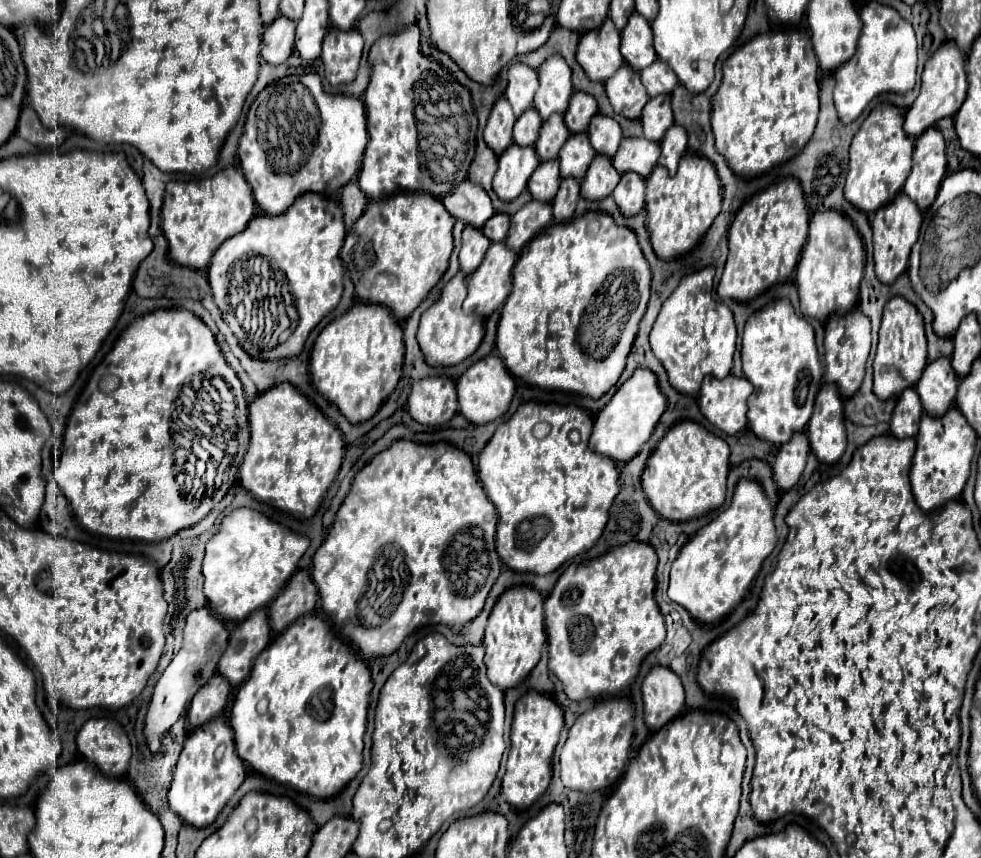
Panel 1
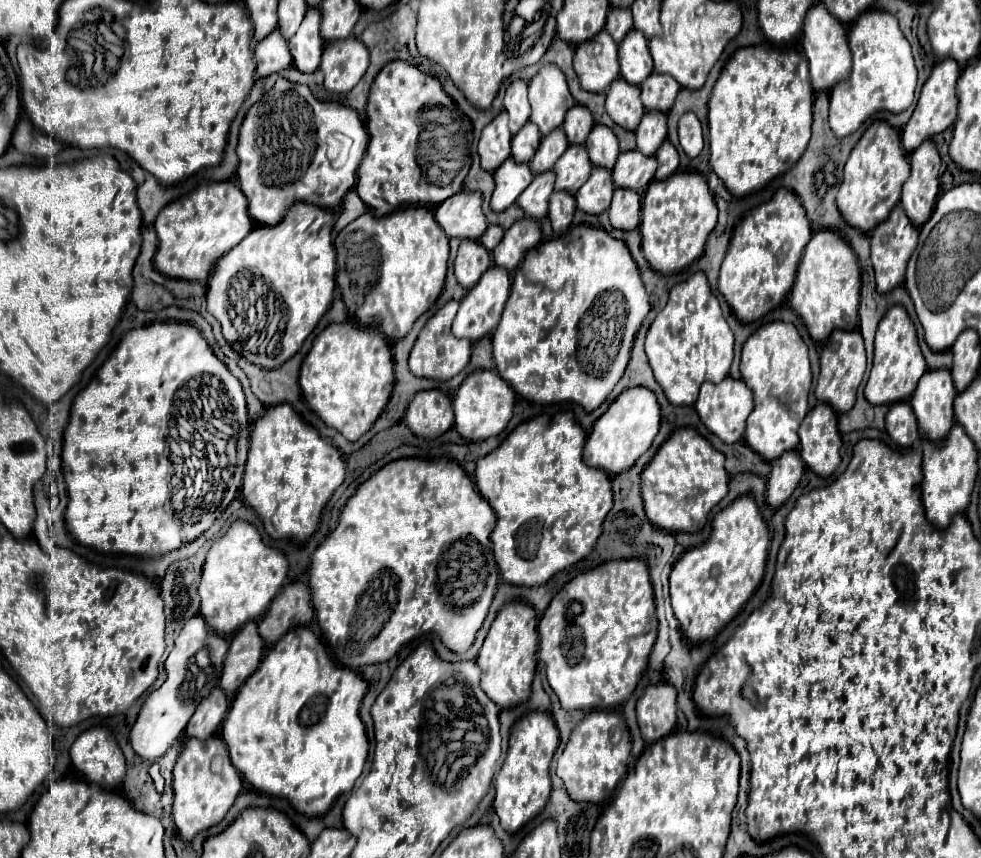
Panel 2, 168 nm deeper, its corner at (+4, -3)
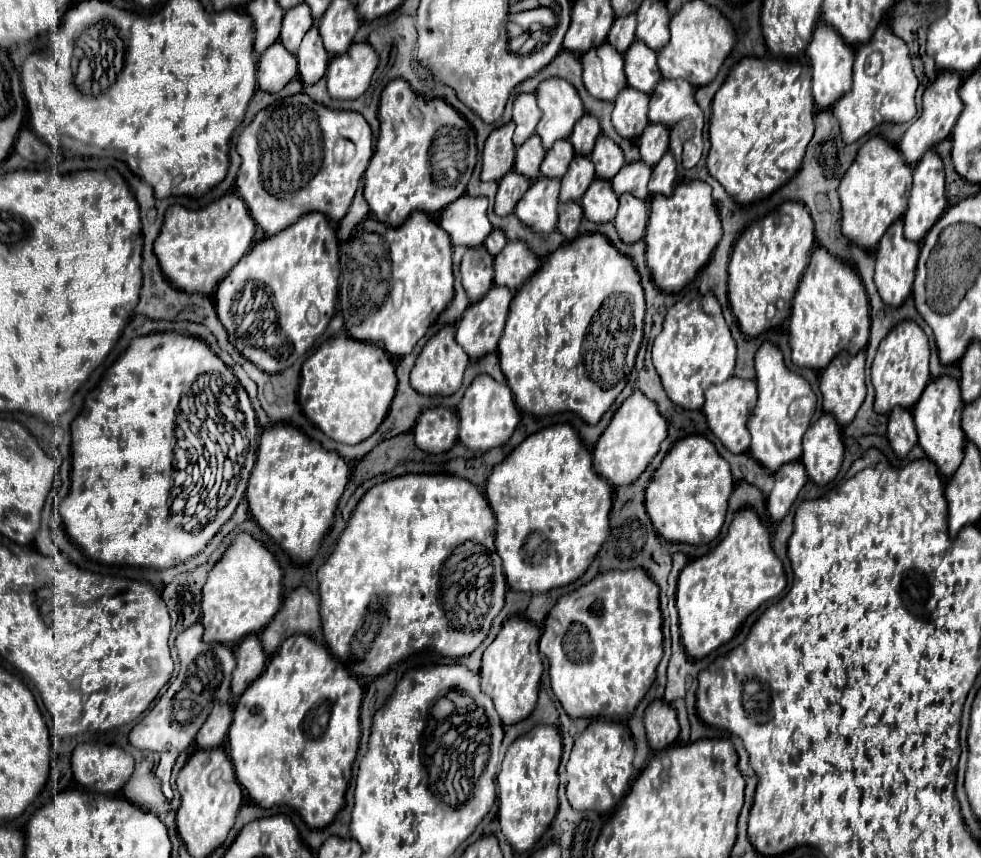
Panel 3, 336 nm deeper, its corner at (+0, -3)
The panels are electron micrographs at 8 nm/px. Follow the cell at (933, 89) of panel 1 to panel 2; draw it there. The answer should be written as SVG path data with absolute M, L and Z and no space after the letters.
M943 59L933 67L929 79L925 81L925 85L921 89L921 97L919 97L919 103L917 103L911 119L901 129L901 141L903 141L903 147L907 153L915 151L915 145L921 145L925 139L931 139L933 135L945 131L947 127L951 127L955 123L957 105L959 105L959 97L957 97L959 73L961 73L961 67L957 65L957 61L951 61L951 59Z

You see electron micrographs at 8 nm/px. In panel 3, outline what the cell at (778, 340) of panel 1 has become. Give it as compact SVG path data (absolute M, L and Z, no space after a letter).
M765 341L755 355L755 369L759 399L747 421L747 429L751 433L749 455L769 473L775 473L787 461L801 459L801 437L811 423L817 397L801 375L795 375L785 367L781 351L769 341Z

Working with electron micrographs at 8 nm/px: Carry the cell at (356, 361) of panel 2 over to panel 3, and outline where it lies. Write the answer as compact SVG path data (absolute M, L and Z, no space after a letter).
M337 335L323 341L303 363L299 405L305 417L327 437L345 445L355 445L377 431L395 395L395 385L395 367L383 349L373 343L355 341L347 335Z

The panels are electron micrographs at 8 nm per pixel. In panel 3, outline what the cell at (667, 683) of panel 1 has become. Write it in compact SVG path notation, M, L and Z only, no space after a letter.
M653 701L645 711L645 731L649 747L653 751L663 751L671 747L679 737L677 713L669 703Z

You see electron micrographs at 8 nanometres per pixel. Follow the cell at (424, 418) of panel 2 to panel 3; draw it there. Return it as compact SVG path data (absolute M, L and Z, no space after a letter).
M435 407L421 413L415 429L415 443L421 451L437 455L449 451L457 443L459 417L451 409Z

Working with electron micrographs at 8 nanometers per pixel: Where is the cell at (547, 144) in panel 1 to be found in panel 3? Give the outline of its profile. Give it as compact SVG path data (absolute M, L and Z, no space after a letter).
M563 139L563 141L557 141L553 145L551 151L547 151L545 159L543 159L543 165L541 165L541 175L543 177L553 177L553 179L561 179L565 173L567 173L567 167L573 159L573 145Z

